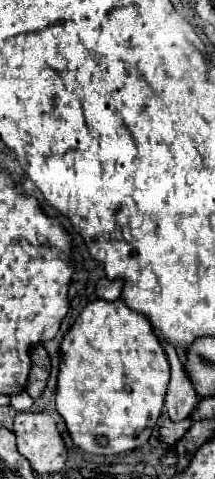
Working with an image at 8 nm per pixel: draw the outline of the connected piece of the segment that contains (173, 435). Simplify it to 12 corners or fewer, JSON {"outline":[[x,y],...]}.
{"outline":[[165,419],[159,427],[159,441],[175,447],[192,420]]}

